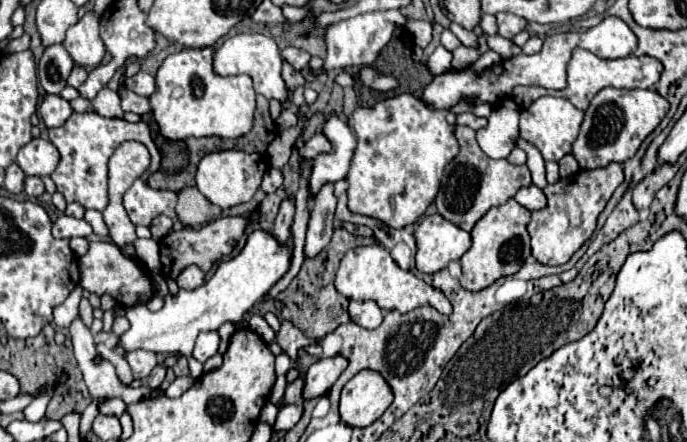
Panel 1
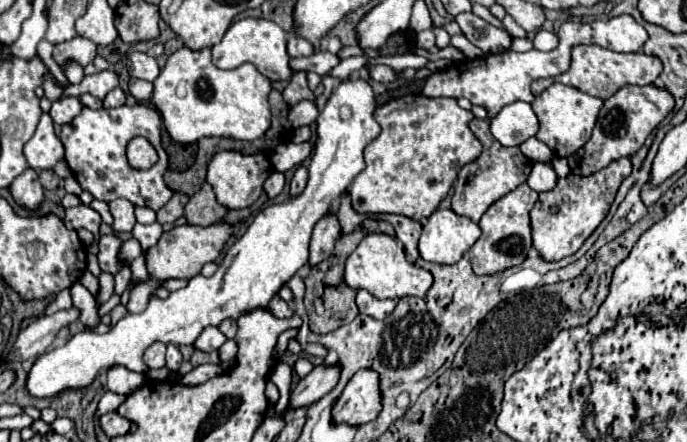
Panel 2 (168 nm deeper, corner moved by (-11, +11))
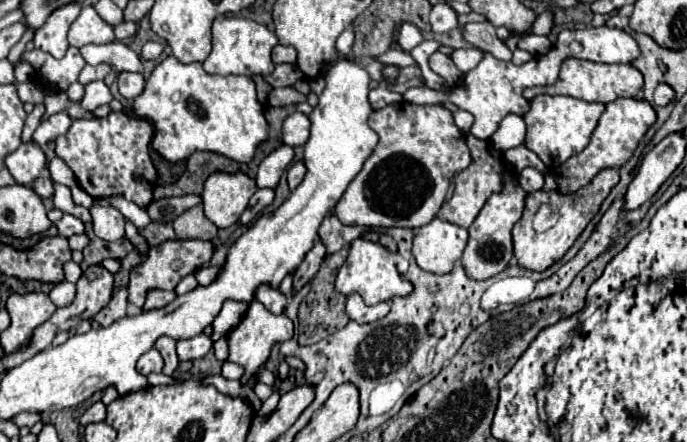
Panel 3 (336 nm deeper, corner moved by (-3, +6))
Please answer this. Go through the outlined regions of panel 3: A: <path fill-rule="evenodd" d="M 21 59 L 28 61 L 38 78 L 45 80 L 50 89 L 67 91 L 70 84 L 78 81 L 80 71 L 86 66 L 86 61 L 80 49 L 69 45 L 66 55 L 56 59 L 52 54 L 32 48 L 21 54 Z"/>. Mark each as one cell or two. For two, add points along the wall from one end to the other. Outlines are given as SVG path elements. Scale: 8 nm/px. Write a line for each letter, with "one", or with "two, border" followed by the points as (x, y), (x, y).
A: one

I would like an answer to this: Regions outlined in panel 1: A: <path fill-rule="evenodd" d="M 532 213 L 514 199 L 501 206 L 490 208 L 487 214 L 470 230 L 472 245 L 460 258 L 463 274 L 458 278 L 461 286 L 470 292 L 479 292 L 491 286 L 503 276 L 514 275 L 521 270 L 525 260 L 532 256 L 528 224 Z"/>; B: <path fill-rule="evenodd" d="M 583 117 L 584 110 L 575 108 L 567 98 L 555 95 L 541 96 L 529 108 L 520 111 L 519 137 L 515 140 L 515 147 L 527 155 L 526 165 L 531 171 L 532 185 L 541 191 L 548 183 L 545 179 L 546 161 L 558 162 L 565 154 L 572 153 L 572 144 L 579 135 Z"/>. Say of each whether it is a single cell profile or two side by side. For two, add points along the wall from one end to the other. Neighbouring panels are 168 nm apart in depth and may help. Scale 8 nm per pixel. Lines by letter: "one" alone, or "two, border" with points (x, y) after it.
A: one
B: two, border (519, 137), (531, 143), (546, 160)

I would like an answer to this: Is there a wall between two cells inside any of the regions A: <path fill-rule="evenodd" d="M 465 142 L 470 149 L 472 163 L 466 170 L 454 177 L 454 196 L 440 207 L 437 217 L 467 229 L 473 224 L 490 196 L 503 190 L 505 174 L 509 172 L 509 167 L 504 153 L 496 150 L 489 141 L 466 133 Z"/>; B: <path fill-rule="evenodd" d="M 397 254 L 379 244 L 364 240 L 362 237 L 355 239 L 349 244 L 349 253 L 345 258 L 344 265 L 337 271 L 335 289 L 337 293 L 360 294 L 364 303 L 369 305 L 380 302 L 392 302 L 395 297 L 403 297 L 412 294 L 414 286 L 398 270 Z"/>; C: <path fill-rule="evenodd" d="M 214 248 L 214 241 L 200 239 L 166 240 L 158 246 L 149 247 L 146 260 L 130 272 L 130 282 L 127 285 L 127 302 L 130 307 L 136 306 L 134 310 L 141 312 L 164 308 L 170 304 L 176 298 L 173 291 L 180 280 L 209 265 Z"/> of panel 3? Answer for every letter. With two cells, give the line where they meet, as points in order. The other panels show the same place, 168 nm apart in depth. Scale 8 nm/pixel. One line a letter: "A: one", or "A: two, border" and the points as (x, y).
A: one
B: one
C: two, border (172, 291), (156, 288), (150, 289), (146, 294), (142, 307), (143, 310)

